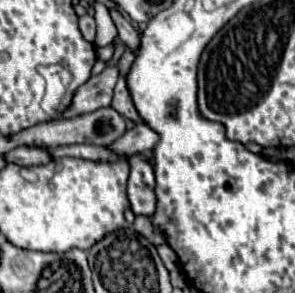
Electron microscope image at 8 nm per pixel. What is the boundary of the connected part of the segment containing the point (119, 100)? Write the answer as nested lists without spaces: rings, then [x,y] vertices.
[[[121,76],[117,86],[115,86],[115,94],[113,94],[113,102],[111,106],[123,114],[127,120],[133,120],[133,122],[139,122],[139,112],[135,110],[135,104],[131,102],[131,92],[127,90],[127,76]]]

